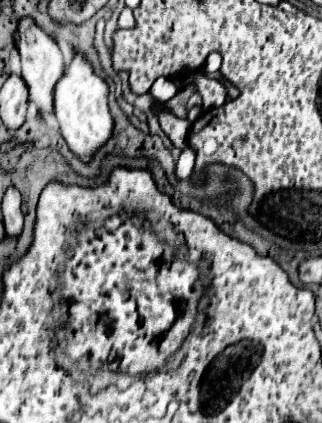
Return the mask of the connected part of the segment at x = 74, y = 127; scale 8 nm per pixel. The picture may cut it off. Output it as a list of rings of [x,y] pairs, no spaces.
[[[74,54],[70,68],[62,76],[62,80],[56,84],[54,112],[70,152],[78,156],[84,164],[90,164],[94,154],[114,134],[114,118],[108,110],[108,86],[100,76],[92,72],[92,66],[80,54]]]

